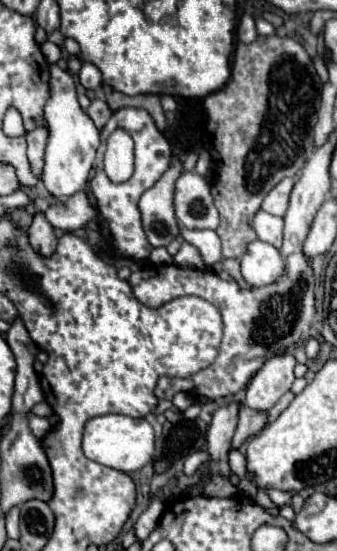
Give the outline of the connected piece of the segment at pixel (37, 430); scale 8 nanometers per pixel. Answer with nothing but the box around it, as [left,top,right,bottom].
[27,412,51,440]

